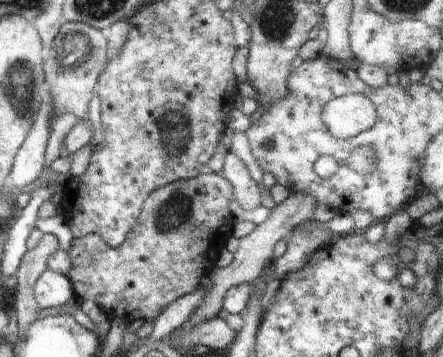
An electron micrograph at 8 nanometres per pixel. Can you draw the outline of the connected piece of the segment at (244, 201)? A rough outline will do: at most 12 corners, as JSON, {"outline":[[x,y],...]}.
{"outline":[[226,154],[221,175],[243,209],[266,204],[246,165]]}

